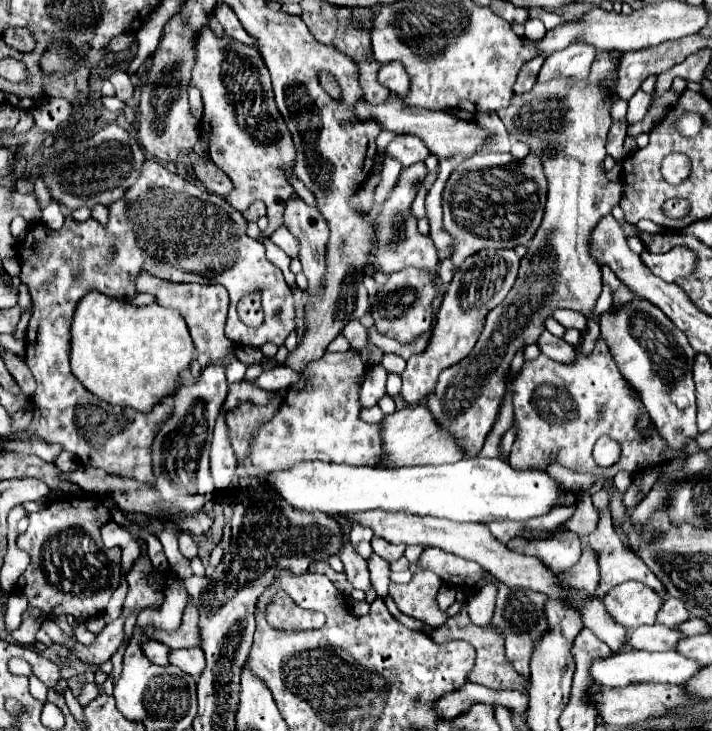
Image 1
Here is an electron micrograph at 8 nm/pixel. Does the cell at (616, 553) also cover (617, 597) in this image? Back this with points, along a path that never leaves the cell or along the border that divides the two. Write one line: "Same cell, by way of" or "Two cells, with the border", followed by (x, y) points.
Two cells, with the border (601, 597), (604, 597), (604, 594), (607, 594), (618, 584), (636, 581), (649, 586), (654, 592), (658, 593), (658, 596), (663, 601)

